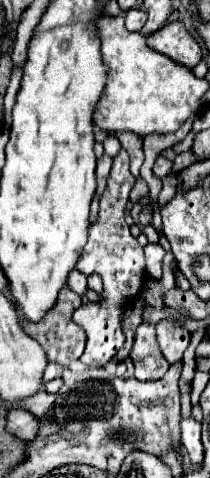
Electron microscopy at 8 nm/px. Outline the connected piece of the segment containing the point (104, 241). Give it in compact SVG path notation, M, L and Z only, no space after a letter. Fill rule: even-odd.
M122 149L114 157L114 165L112 165L112 171L108 177L106 191L100 197L100 217L94 225L90 225L88 243L80 255L78 265L76 265L76 269L82 271L84 275L98 273L104 281L100 301L98 303L88 301L88 303L80 305L72 315L76 325L80 325L86 331L86 349L84 349L84 355L80 359L90 367L104 365L122 348L125 342L122 317L124 317L126 307L132 303L136 293L142 289L144 282L146 265L144 250L137 238L130 233L128 223L124 221L128 195L130 195L130 189L134 187L135 181L136 178L130 171L129 155ZM128 271L131 273L130 281L128 281Z

